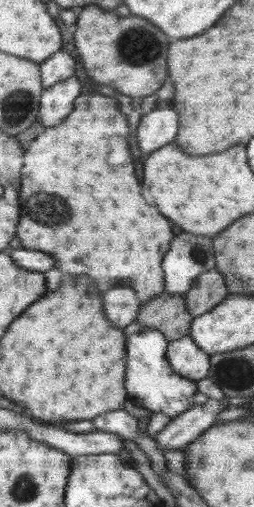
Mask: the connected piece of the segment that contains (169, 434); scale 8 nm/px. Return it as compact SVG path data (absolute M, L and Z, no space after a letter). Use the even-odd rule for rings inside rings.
M208 398L204 404L195 404L183 415L174 417L153 440L161 452L167 449L185 450L195 437L214 425L223 410L223 400Z

